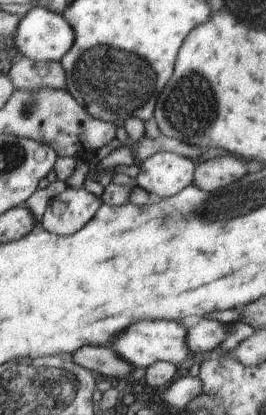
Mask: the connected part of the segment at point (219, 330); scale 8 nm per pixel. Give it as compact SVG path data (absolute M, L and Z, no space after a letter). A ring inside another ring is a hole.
M202 318L196 326L187 331L188 349L198 355L208 354L230 334L224 323L212 318Z

